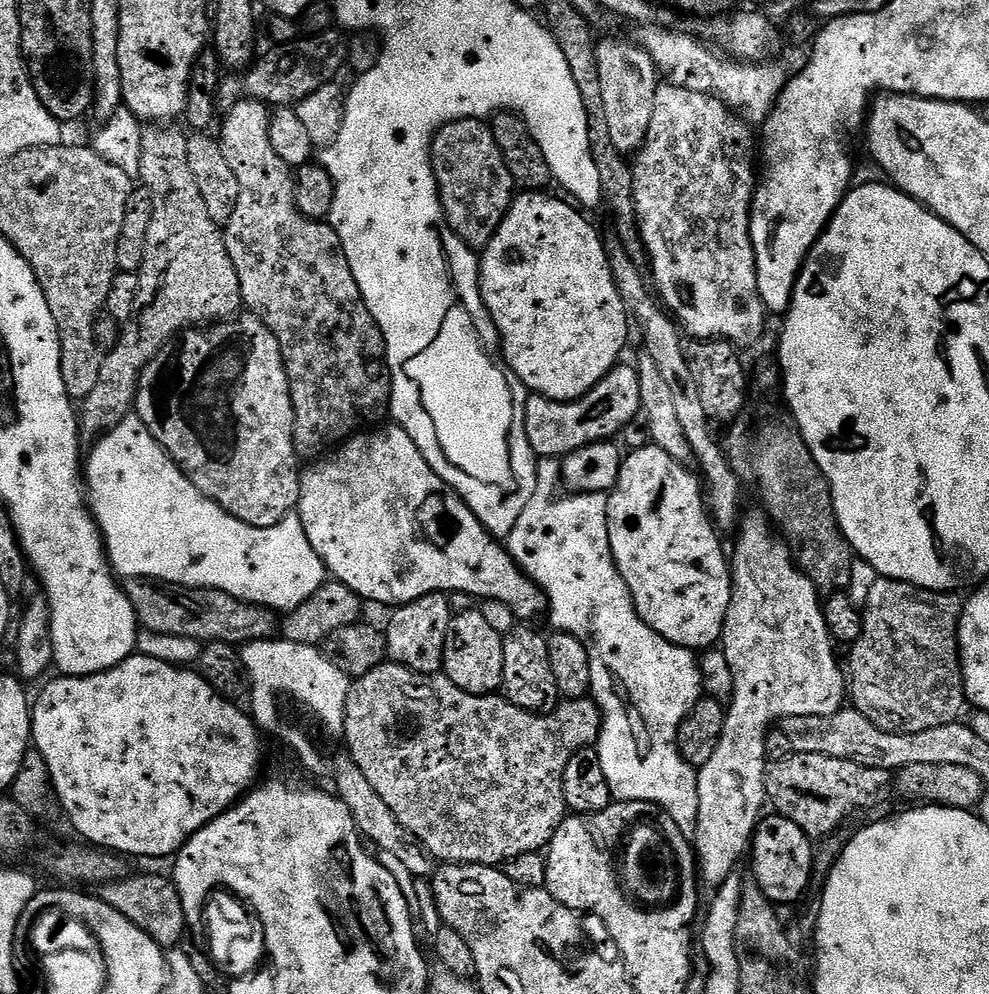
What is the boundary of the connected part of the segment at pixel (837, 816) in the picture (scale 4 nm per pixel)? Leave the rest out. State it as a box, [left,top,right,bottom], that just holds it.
[766,752,888,838]

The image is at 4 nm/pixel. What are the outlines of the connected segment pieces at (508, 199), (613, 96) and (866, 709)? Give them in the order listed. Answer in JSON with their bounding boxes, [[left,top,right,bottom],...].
[[432,119,518,250],[596,39,662,153],[850,578,966,732]]

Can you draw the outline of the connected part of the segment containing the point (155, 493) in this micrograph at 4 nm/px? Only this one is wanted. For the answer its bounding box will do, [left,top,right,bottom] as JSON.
[86,419,325,614]

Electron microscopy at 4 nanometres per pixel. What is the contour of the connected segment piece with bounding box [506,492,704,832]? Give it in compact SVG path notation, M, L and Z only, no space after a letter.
M582 492L579 494L564 494L564 497L561 498L561 500L552 500L549 502L549 504L540 504L533 502L531 504L528 504L526 506L526 510L522 510L522 518L518 518L518 522L514 526L514 530L509 534L508 537L506 537L506 547L509 553L513 556L513 558L516 559L516 563L520 565L521 568L524 569L524 572L527 573L529 577L541 589L544 591L544 595L546 597L547 605L550 607L550 616L552 612L552 624L554 627L553 629L562 631L562 632L569 632L574 636L579 637L586 637L586 643L589 650L589 660L590 660L590 682L591 682L591 695L594 697L597 704L600 706L601 713L604 718L604 725L600 728L600 738L596 741L594 747L596 749L596 752L601 758L601 764L602 768L605 770L606 774L606 780L611 788L611 797L618 802L623 803L639 803L639 804L646 804L646 802L650 802L652 804L656 804L658 806L662 806L672 817L670 817L671 823L676 824L679 826L680 830L683 832L691 831L692 829L695 829L696 823L697 823L697 816L698 816L698 773L697 767L688 761L685 761L684 757L682 756L680 752L680 746L679 746L679 739L680 739L680 724L682 721L685 720L685 718L688 717L690 714L690 710L702 699L702 689L704 688L704 677L701 676L701 661L698 659L697 653L693 651L693 649L690 648L683 648L682 646L678 646L677 644L672 644L670 641L668 641L666 638L662 638L657 634L653 628L648 625L647 622L645 622L644 619L641 618L641 616L636 613L636 603L632 600L632 595L630 594L630 590L628 589L628 584L624 580L624 575L620 572L620 567L616 564L616 559L612 556L612 547L610 546L610 530L608 529L608 496L605 495L605 493L602 492Z

